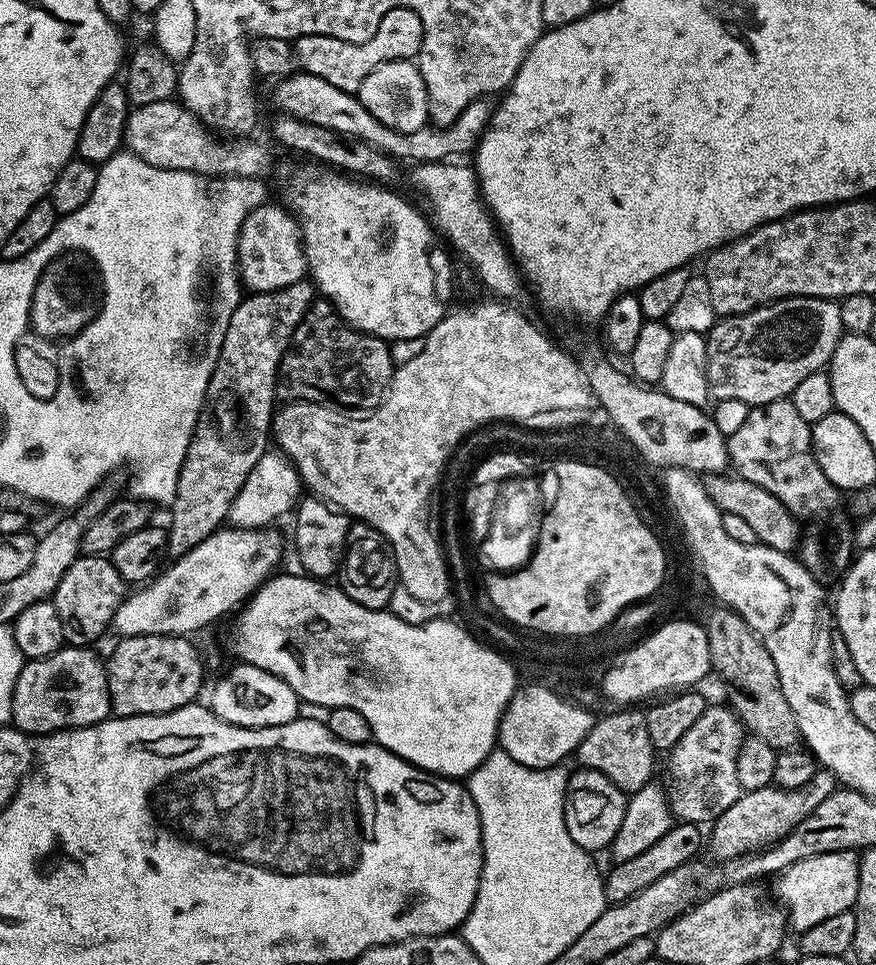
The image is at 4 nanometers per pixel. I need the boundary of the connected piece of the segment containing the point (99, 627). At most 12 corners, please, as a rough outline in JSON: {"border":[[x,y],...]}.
{"border":[[107,555],[77,556],[50,597],[65,641],[92,646],[125,595]]}

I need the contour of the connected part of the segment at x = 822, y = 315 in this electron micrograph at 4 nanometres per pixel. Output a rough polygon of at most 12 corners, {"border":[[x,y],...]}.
{"border":[[774,300],[706,333],[708,391],[791,397],[831,361],[839,303]]}

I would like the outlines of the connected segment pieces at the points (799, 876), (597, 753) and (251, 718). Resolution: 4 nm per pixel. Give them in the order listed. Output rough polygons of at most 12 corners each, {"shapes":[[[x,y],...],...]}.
{"shapes":[[[855,851],[802,858],[775,877],[793,933],[849,911]],[[644,712],[593,723],[574,756],[625,794],[653,783]],[[240,662],[212,688],[219,720],[269,728],[297,719],[282,678]]]}

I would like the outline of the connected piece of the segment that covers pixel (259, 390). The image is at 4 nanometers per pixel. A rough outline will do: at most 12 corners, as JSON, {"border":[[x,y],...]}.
{"border":[[311,279],[243,298],[170,502],[167,559],[226,521],[270,448]]}

